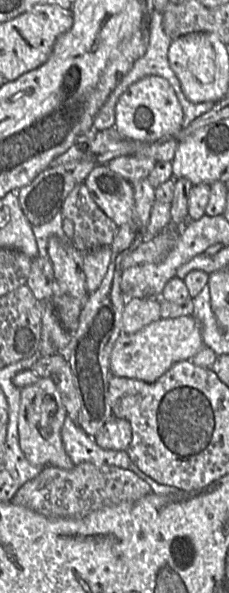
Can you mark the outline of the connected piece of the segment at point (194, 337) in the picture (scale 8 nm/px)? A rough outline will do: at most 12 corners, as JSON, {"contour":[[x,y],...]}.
{"contour":[[193,316],[121,333],[118,377],[155,382],[204,347]]}

